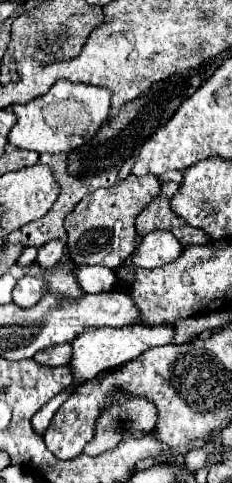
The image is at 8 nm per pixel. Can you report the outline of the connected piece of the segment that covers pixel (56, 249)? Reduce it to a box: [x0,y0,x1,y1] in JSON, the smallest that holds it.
[37,239,65,267]

